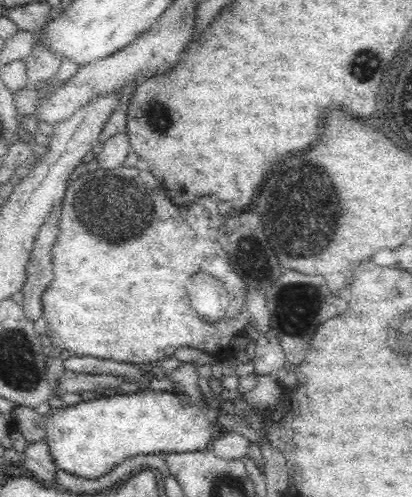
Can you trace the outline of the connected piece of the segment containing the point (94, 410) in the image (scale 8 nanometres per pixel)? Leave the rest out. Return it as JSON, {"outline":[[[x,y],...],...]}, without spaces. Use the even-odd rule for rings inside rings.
{"outline":[[[151,389],[136,393],[117,393],[98,400],[81,401],[76,406],[61,407],[47,417],[46,440],[51,461],[56,469],[63,470],[76,478],[96,480],[110,470],[120,466],[137,454],[182,454],[209,448],[212,441],[212,424],[206,412],[192,404],[184,392],[168,392]]]}

